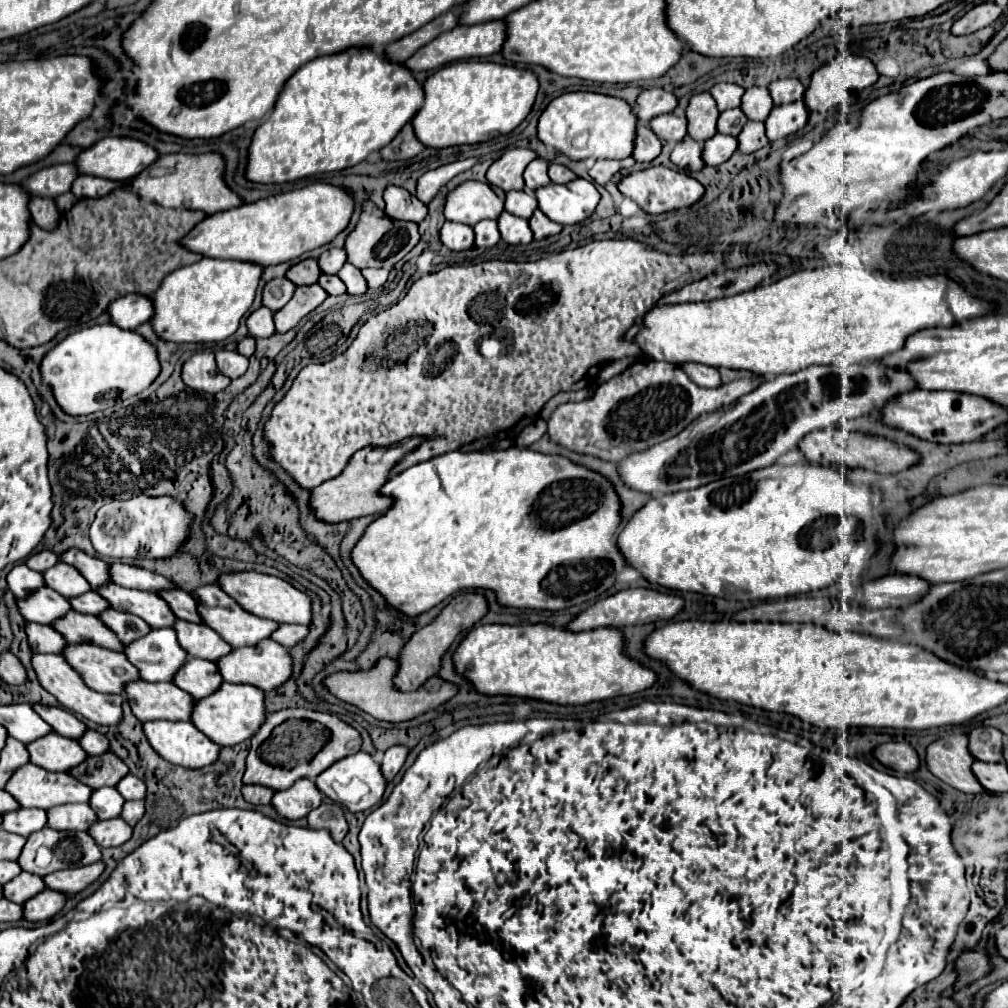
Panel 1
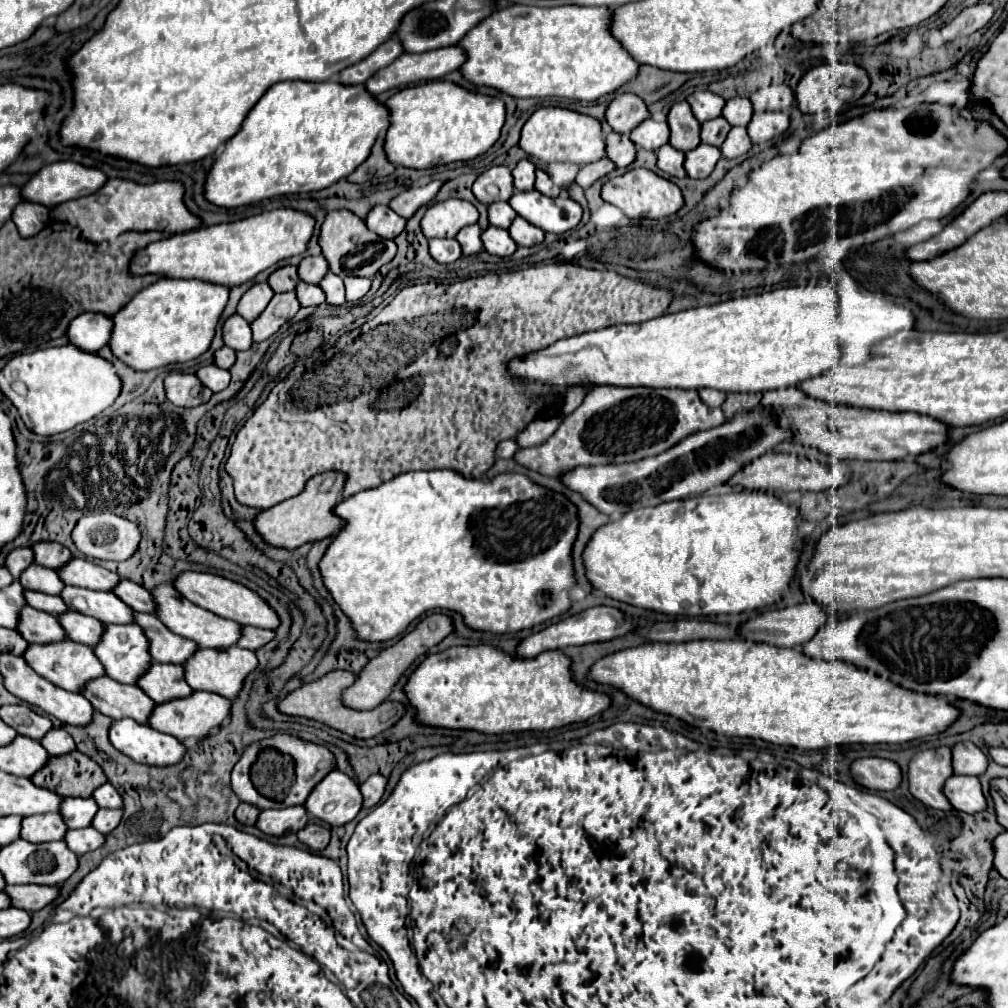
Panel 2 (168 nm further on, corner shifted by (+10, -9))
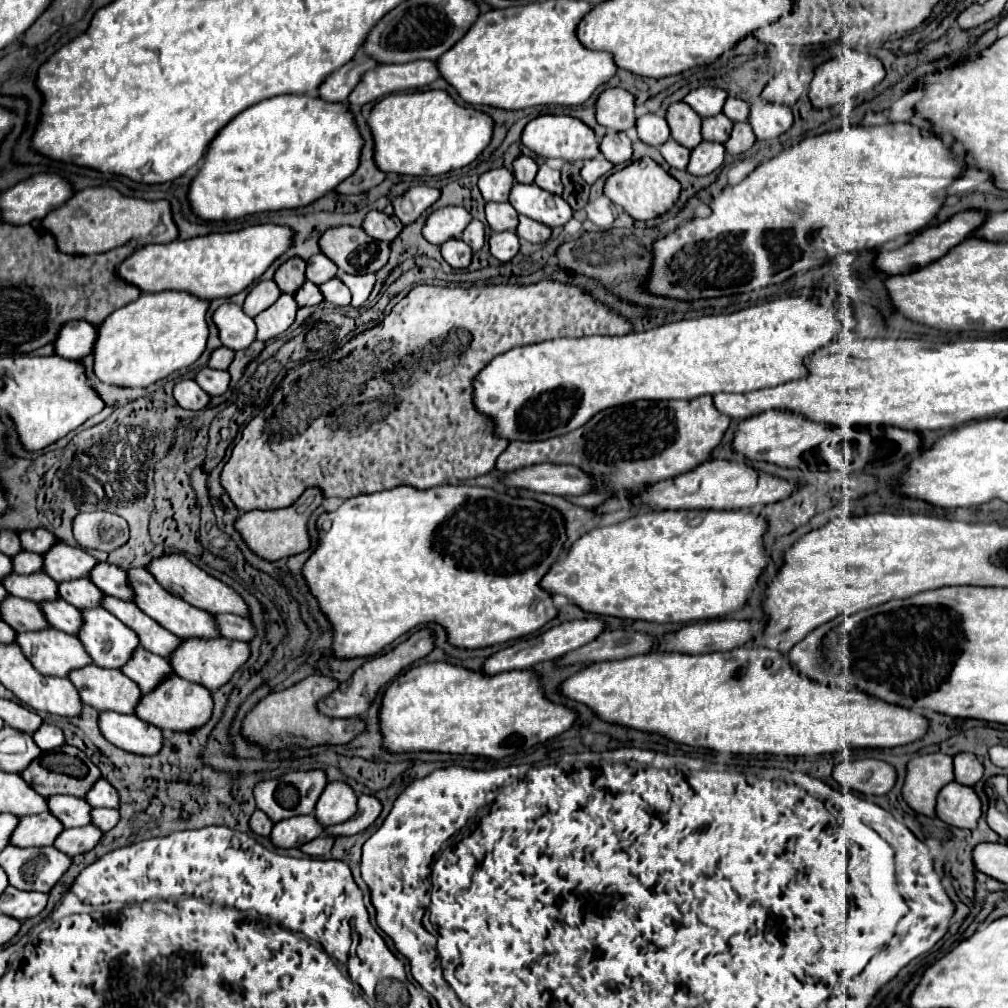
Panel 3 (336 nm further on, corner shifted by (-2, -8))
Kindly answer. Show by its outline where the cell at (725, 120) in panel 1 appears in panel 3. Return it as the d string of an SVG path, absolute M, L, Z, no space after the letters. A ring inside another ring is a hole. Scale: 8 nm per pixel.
M724 114L720 116L712 116L712 118L704 118L702 120L702 136L704 140L710 140L710 142L720 142L724 144L732 132L732 120L726 118Z

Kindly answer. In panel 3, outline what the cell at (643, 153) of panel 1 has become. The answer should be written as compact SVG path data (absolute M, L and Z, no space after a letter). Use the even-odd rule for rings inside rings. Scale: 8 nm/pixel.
M608 132L600 142L600 152L614 164L628 162L634 154L632 140L624 132Z

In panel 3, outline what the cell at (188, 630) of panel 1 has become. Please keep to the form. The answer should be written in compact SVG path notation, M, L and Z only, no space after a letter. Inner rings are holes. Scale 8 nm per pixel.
M108 596L108 600L104 600L104 608L112 612L118 620L128 624L140 636L140 644L148 648L150 652L156 652L158 656L170 658L174 650L180 648L180 644L184 642L180 636L162 628L156 620L152 620L132 602L124 602L124 600Z

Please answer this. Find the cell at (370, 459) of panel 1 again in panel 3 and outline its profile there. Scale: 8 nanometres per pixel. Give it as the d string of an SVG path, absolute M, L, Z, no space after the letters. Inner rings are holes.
M308 488L292 506L280 510L252 510L236 520L236 530L248 542L248 546L266 560L280 560L286 556L300 554L310 548L308 518L324 502L324 492L320 488Z

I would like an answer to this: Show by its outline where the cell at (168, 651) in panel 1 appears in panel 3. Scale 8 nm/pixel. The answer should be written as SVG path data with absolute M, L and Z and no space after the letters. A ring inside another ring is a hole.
M104 608L82 610L84 628L78 638L92 656L96 666L122 668L140 646L140 638L132 628L120 622Z

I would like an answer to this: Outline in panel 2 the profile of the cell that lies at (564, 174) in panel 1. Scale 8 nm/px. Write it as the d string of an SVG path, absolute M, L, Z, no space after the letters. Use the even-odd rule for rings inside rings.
M542 169L536 171L536 183L534 183L534 189L540 191L542 195L548 195L548 197L556 197L556 195L560 195L560 187L554 185L552 179L550 179Z

